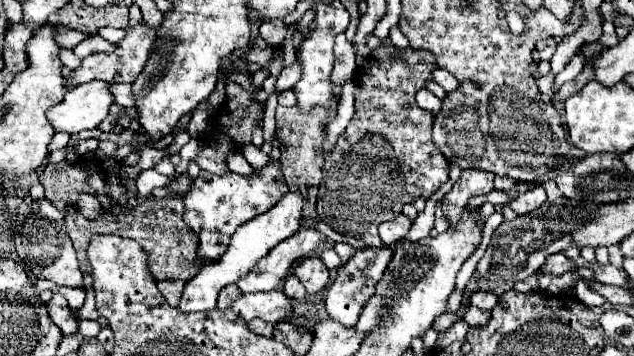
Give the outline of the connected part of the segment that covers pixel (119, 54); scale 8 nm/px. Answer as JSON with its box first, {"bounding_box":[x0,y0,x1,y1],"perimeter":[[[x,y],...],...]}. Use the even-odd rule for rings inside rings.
{"bounding_box":[70,22,156,86],"perimeter":[[[140,22],[136,26],[128,26],[124,40],[116,44],[114,52],[90,54],[88,58],[82,60],[80,68],[72,72],[70,80],[72,80],[74,86],[84,84],[88,80],[108,80],[110,84],[114,84],[114,82],[134,82],[136,76],[144,70],[144,66],[150,58],[150,52],[154,48],[154,42],[156,42],[156,28],[154,26],[148,26],[146,22]]]}

